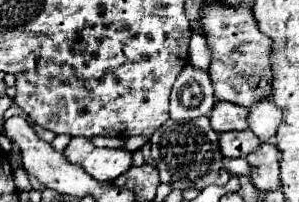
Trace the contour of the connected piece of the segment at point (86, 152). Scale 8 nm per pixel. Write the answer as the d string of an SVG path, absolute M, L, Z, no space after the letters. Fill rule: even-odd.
M72 137L64 153L70 163L80 165L96 181L112 181L132 165L130 151L96 147L88 137Z

